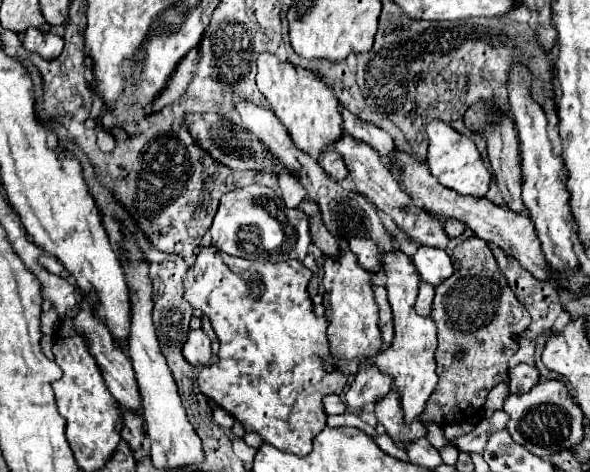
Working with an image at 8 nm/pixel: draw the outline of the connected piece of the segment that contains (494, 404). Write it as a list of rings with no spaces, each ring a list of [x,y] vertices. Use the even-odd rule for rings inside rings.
[[[504,381],[498,383],[498,385],[488,393],[488,399],[486,399],[484,407],[482,407],[482,417],[490,417],[494,411],[502,409],[502,405],[504,405],[504,401],[506,401],[508,395],[510,395],[508,383],[504,383]]]

